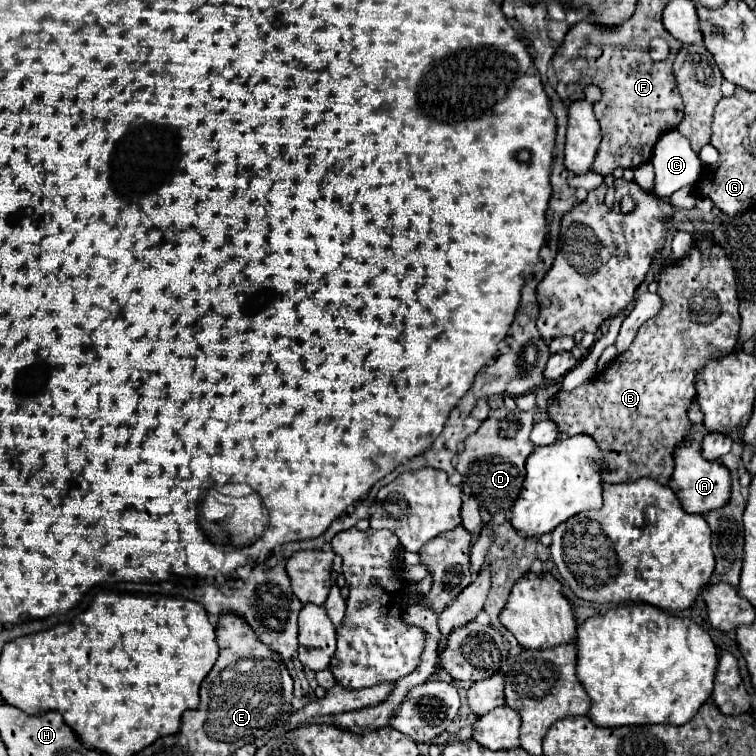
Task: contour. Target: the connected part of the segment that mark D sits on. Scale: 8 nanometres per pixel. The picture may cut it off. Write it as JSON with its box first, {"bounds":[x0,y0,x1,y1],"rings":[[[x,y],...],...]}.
{"bounds":[457,410,535,516],"rings":[[[493,410],[479,430],[465,440],[465,450],[457,456],[457,472],[463,476],[463,494],[475,498],[479,506],[485,508],[491,516],[497,512],[509,514],[515,500],[519,498],[525,480],[525,460],[535,450],[533,442],[529,440],[533,416],[533,412],[521,410]]]}

